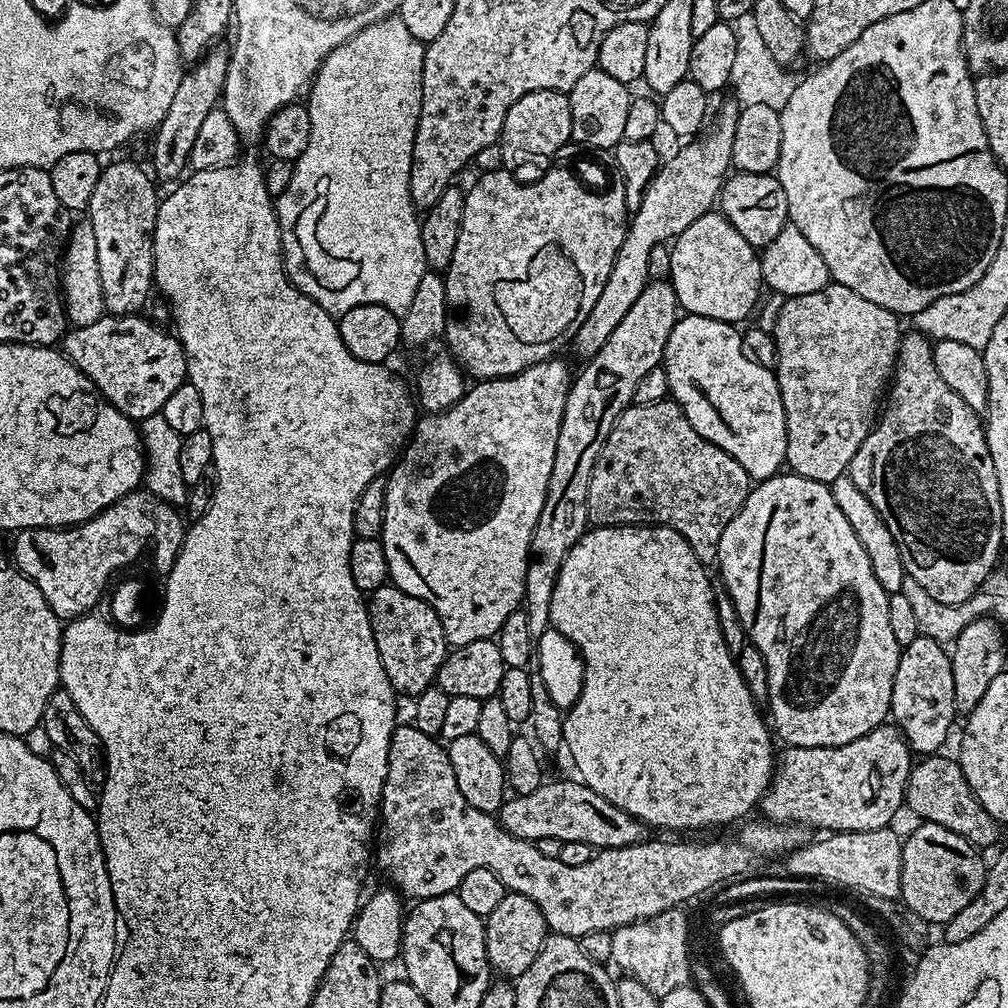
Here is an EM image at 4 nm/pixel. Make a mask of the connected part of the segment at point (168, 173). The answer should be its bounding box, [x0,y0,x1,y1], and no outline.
[151,42,229,182]

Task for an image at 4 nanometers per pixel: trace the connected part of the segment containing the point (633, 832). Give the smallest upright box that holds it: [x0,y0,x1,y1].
[500,779,649,849]

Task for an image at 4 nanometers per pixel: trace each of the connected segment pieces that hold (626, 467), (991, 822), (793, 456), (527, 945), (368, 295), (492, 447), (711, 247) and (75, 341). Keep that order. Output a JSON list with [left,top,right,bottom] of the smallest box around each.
[[588,398,750,566],[904,754,1001,850],[774,282,902,486],[484,891,550,978],[278,14,429,318],[378,358,573,648],[670,210,762,325],[62,314,188,422]]

